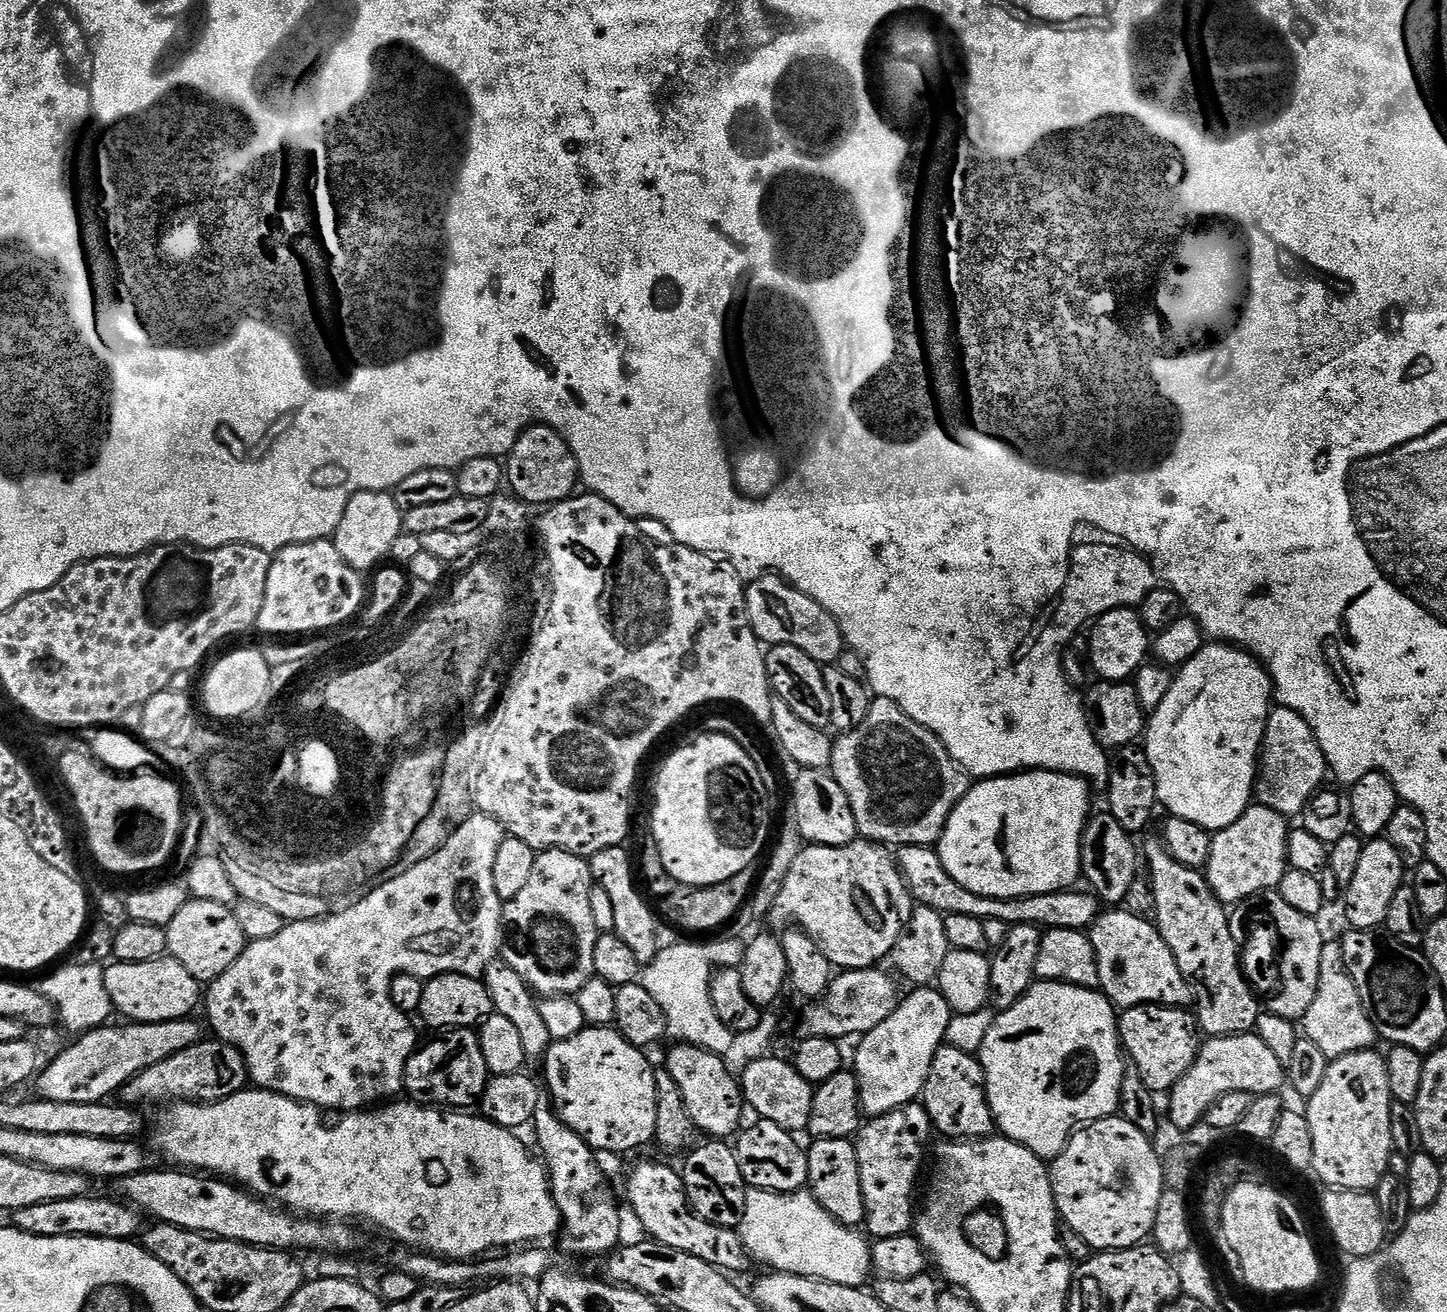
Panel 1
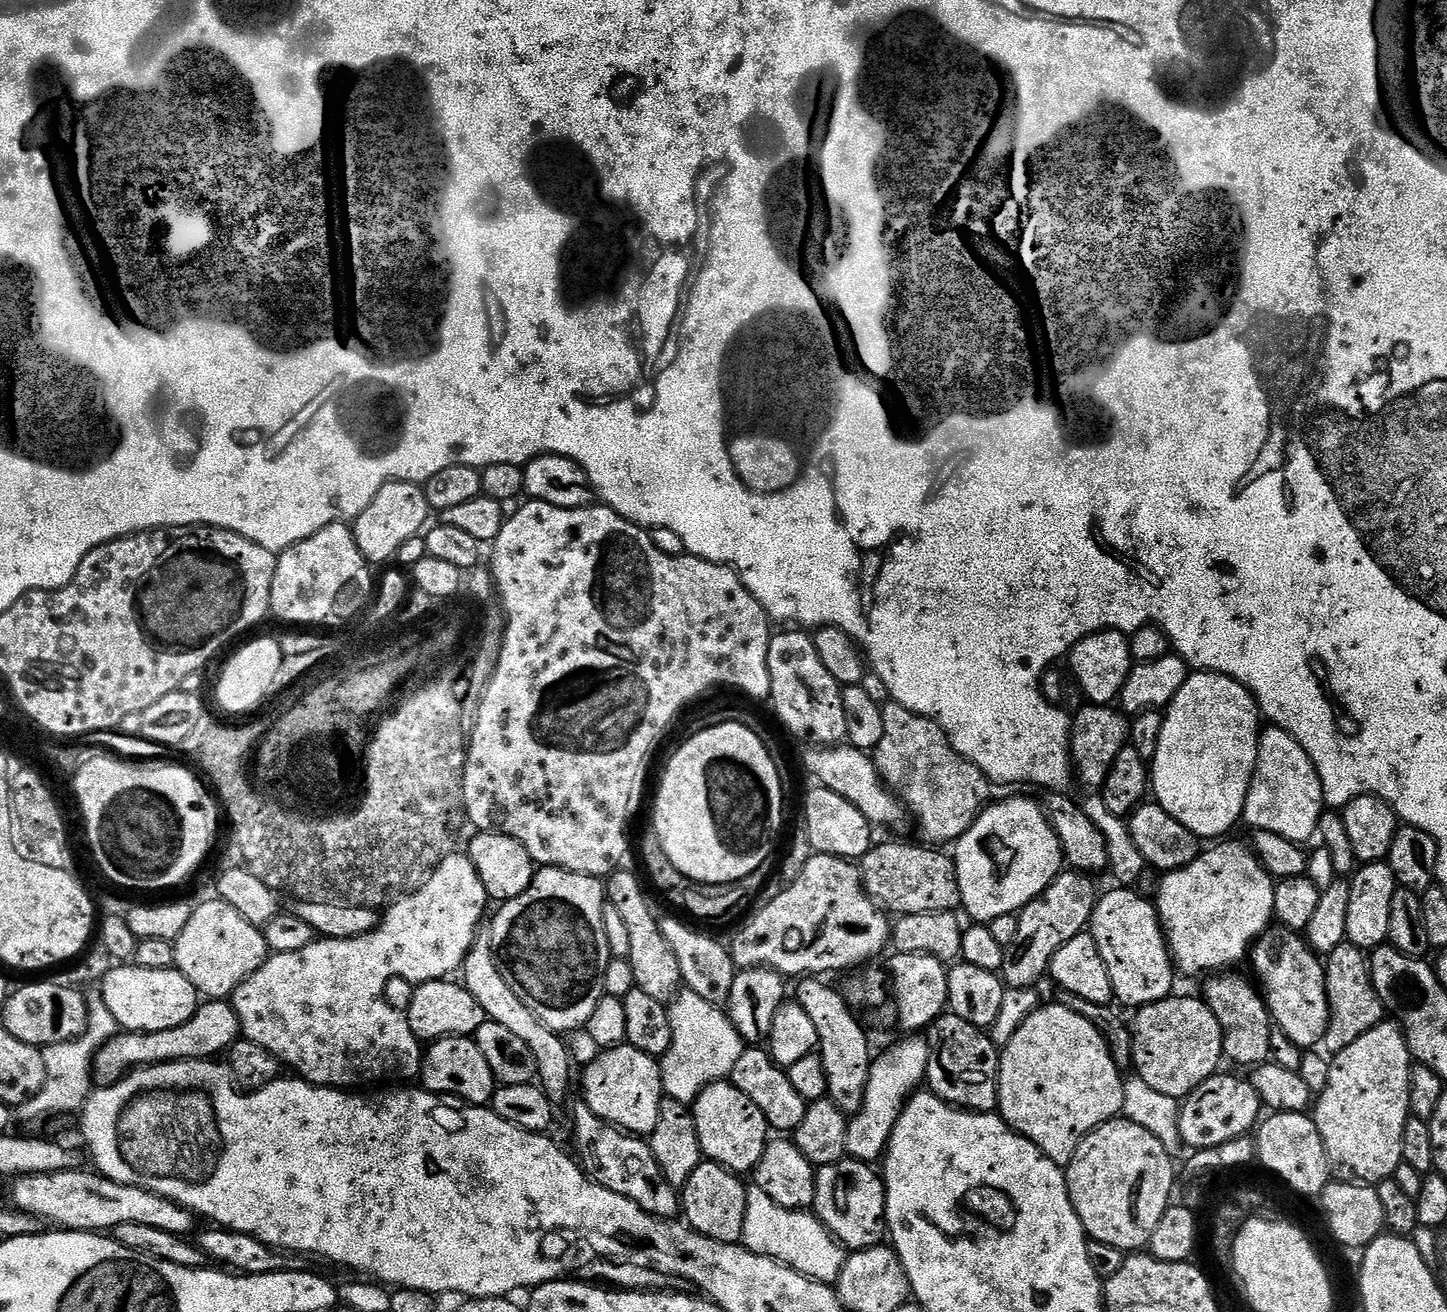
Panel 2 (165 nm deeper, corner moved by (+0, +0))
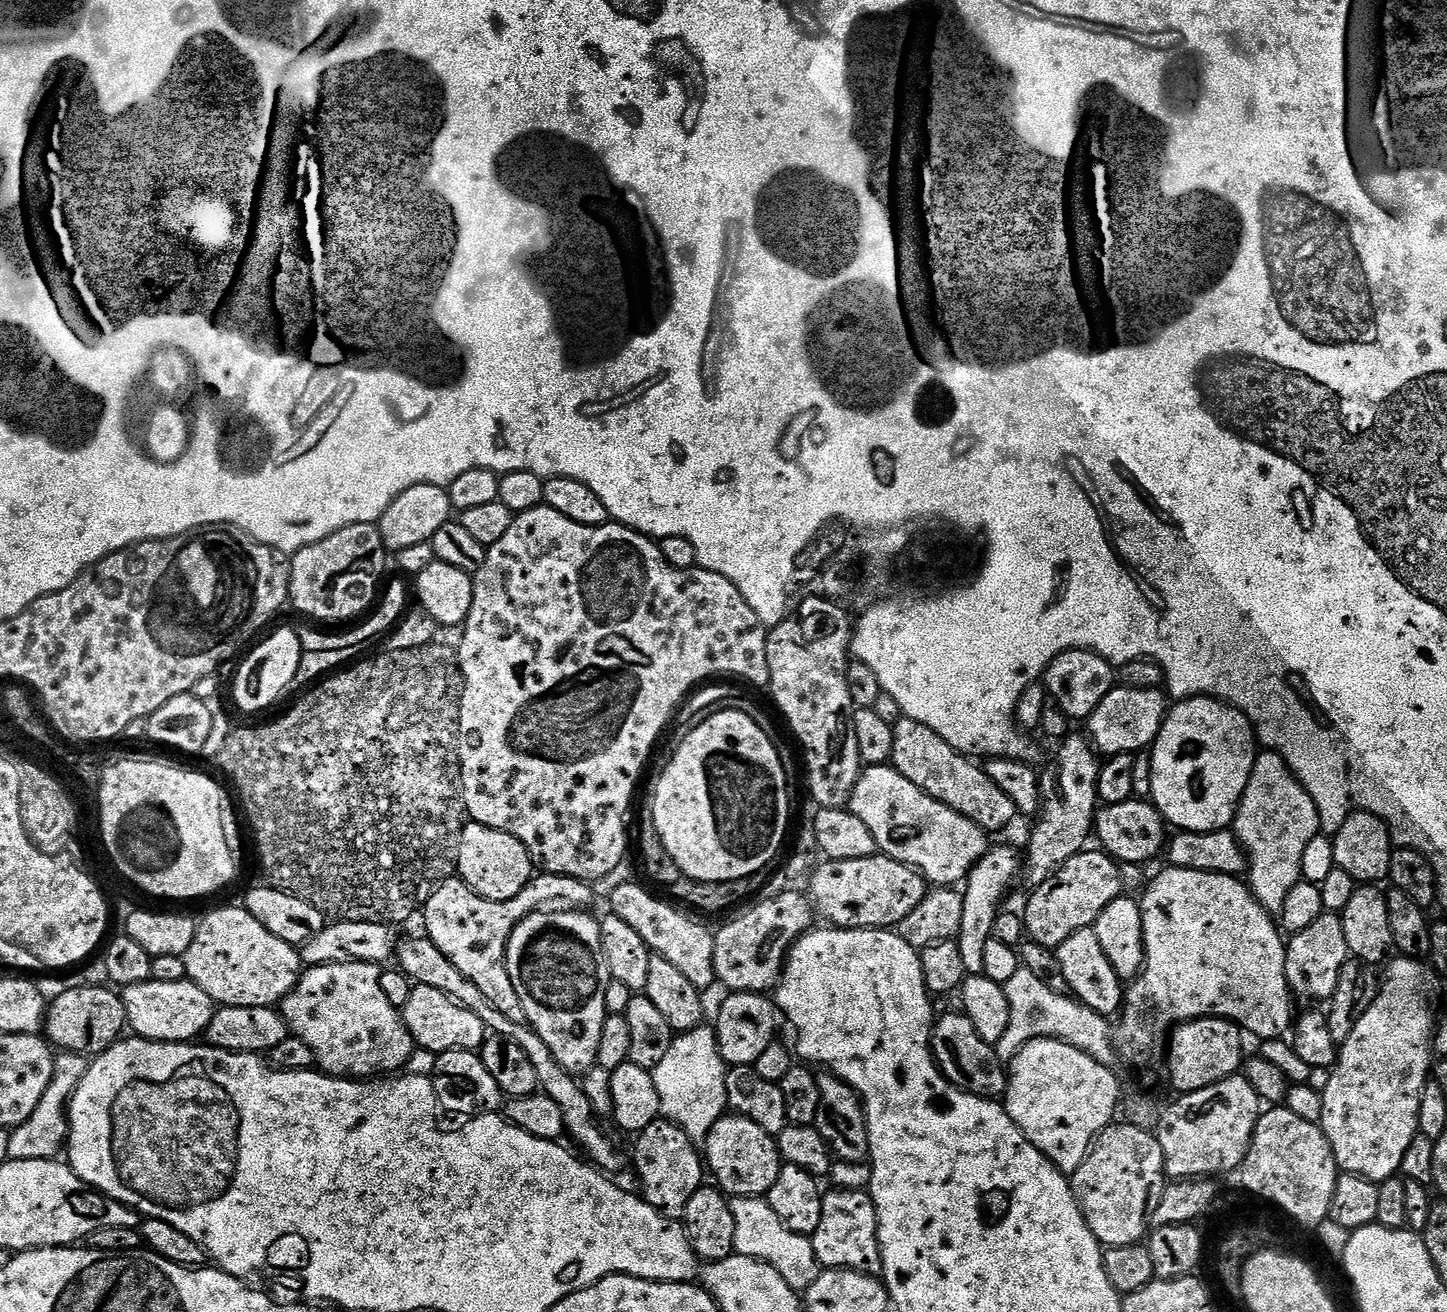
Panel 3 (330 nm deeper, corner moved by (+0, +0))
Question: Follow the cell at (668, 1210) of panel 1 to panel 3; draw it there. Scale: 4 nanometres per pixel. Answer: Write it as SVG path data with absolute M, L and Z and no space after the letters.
M419 935L412 936L409 940L402 941L401 944L399 941L395 945L395 959L397 961L400 959L399 971L405 972L409 980L416 984L430 986L434 990L442 990L442 994L446 994L454 1002L466 1006L466 1010L470 1010L470 1014L478 1014L478 1018L482 1018L485 1029L489 1033L504 1036L507 1040L513 1040L515 1044L522 1046L526 1058L530 1058L535 1072L538 1073L539 1091L550 1098L554 1098L554 1102L558 1102L564 1119L564 1131L569 1137L572 1135L576 1139L577 1146L575 1145L575 1147L595 1167L605 1173L616 1174L612 1172L622 1171L624 1160L626 1164L625 1153L623 1156L616 1149L615 1142L600 1129L600 1124L596 1121L599 1120L597 1113L593 1112L592 1103L586 1098L581 1081L557 1062L554 1054L550 1054L550 1046L546 1046L546 1042L542 1042L542 1038L532 1027L527 1023L510 1022L510 1018L506 1018L506 1014L502 1014L497 1008L490 1006L486 994L482 994L482 990L478 990L478 986L474 986L474 982L470 982L470 978L466 978L466 974L459 972L458 966L454 966L454 962L450 962L450 958L446 958L446 954L442 954L438 950L438 946L434 946L434 942L428 939L427 935Z

